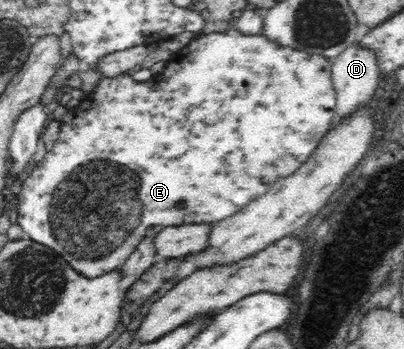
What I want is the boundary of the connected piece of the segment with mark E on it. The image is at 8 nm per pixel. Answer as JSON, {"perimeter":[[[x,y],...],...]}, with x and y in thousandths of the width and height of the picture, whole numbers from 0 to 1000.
{"perimeter":[[[569,77],[547,95],[485,100],[463,132],[428,155],[399,209],[379,215],[371,229],[337,232],[324,206],[277,223],[255,218],[233,261],[203,284],[196,304],[166,312],[149,350],[146,398],[57,519],[52,553],[45,559],[40,636],[82,691],[136,713],[191,782],[230,799],[297,768],[339,699],[364,676],[374,645],[418,650],[453,639],[532,639],[572,622],[582,605],[597,605],[614,582],[661,553],[691,510],[730,496],[730,487],[770,450],[795,395],[814,375],[832,304],[832,261],[819,209],[822,172],[681,126],[681,117],[671,117],[649,95],[601,100],[582,77]]]}

